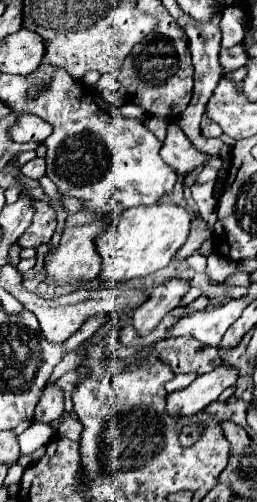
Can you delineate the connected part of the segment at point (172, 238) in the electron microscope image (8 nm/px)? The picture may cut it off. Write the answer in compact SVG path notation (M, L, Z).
M156 202L152 206L136 206L120 214L114 226L104 232L96 244L102 256L102 276L106 280L130 280L138 276L148 276L164 266L168 266L174 254L184 246L190 232L190 214L178 204Z

